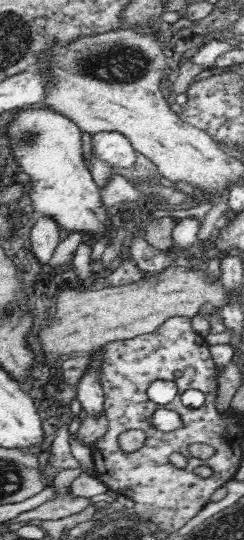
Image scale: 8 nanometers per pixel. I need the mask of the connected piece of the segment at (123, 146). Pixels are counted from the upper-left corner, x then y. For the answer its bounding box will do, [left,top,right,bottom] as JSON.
[91,131,137,169]

